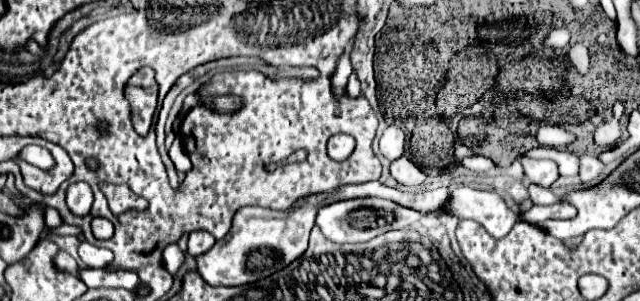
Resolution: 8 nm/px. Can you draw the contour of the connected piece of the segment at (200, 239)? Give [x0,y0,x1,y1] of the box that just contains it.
[187,231,215,257]

